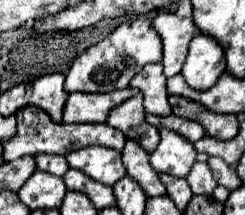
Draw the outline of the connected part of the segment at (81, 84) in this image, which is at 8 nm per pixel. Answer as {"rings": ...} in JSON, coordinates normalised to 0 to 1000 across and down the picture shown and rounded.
{"rings":[[[559,84],[486,112],[437,177],[404,205],[355,223],[322,251],[273,344],[265,419],[273,428],[461,428],[486,409],[518,409],[535,363],[616,288],[657,288],[657,186],[616,130],[616,84]]]}

